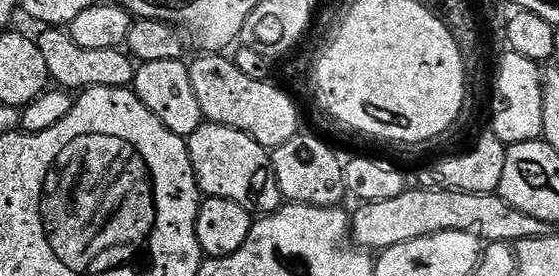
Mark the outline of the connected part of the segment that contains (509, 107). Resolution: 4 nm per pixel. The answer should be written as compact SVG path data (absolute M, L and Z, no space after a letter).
M507 50L504 53L499 60L499 69L495 72L495 109L491 112L490 131L508 146L540 139L543 135L543 82L540 65L529 58L521 58L521 54L516 52Z

